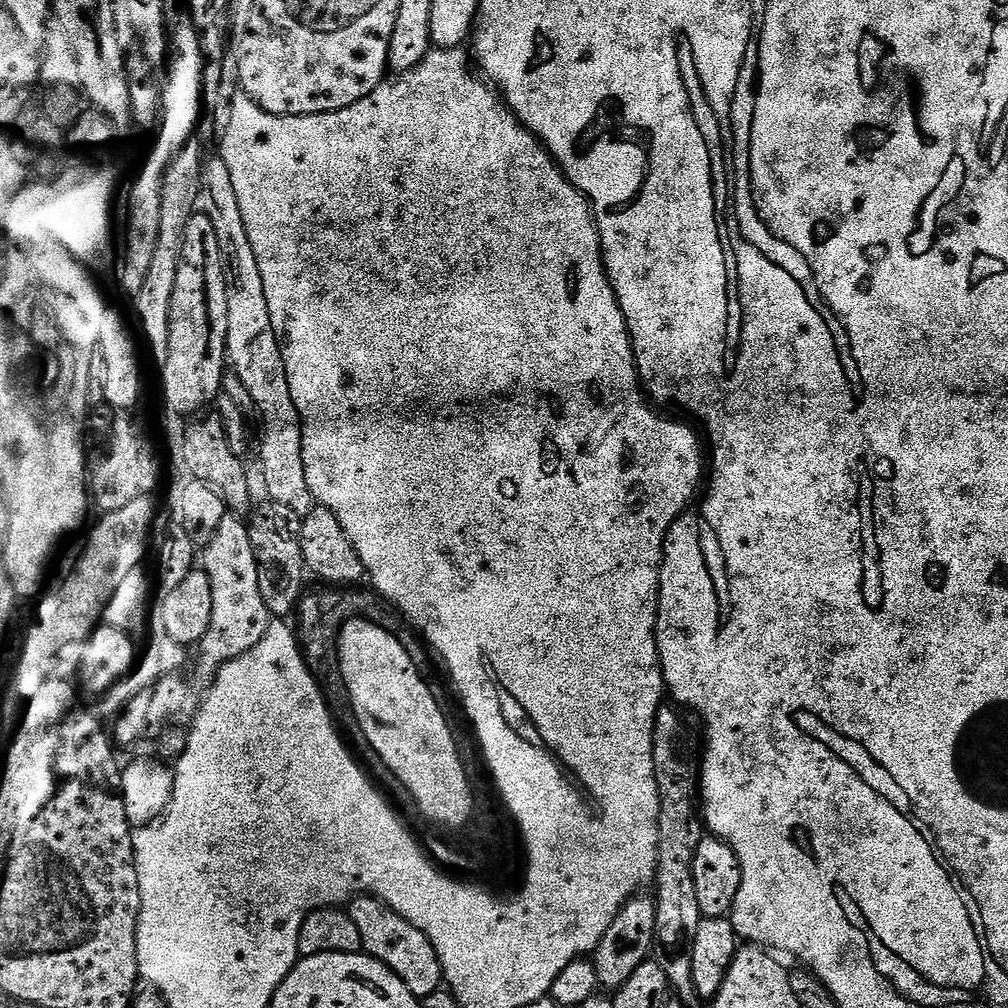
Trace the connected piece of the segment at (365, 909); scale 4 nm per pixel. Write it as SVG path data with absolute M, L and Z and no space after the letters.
M358 896L351 901L347 909L348 917L358 926L358 934L362 934L362 949L367 955L382 962L415 996L421 998L441 991L444 984L444 971L440 965L438 954L418 926L410 926L402 914L398 914L388 904L377 900L374 896Z

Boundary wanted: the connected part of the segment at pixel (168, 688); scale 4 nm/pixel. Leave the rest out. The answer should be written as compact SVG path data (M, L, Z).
M225 514L222 522L218 522L212 539L202 548L202 570L210 578L214 610L210 614L210 626L200 639L200 657L192 673L189 676L177 674L162 678L123 705L121 712L124 713L117 718L114 731L117 745L136 744L139 740L151 741L170 728L191 725L199 717L201 699L216 681L220 667L262 642L262 634L266 634L270 617L266 602L262 602L262 590L258 590L258 562L254 562L254 546L250 546L248 525L240 519L239 515Z

